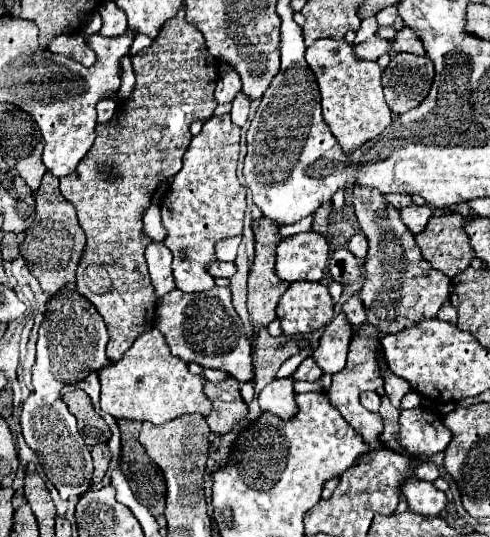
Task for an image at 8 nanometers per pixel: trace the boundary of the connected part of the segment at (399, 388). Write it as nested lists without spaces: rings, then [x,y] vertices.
[[[381,360],[381,372],[385,374],[385,390],[387,390],[387,396],[389,396],[391,404],[393,404],[395,408],[399,408],[401,398],[411,390],[411,386],[409,386],[409,382],[405,382],[403,378],[395,376],[393,372],[389,372],[389,366],[387,366],[385,360]]]

